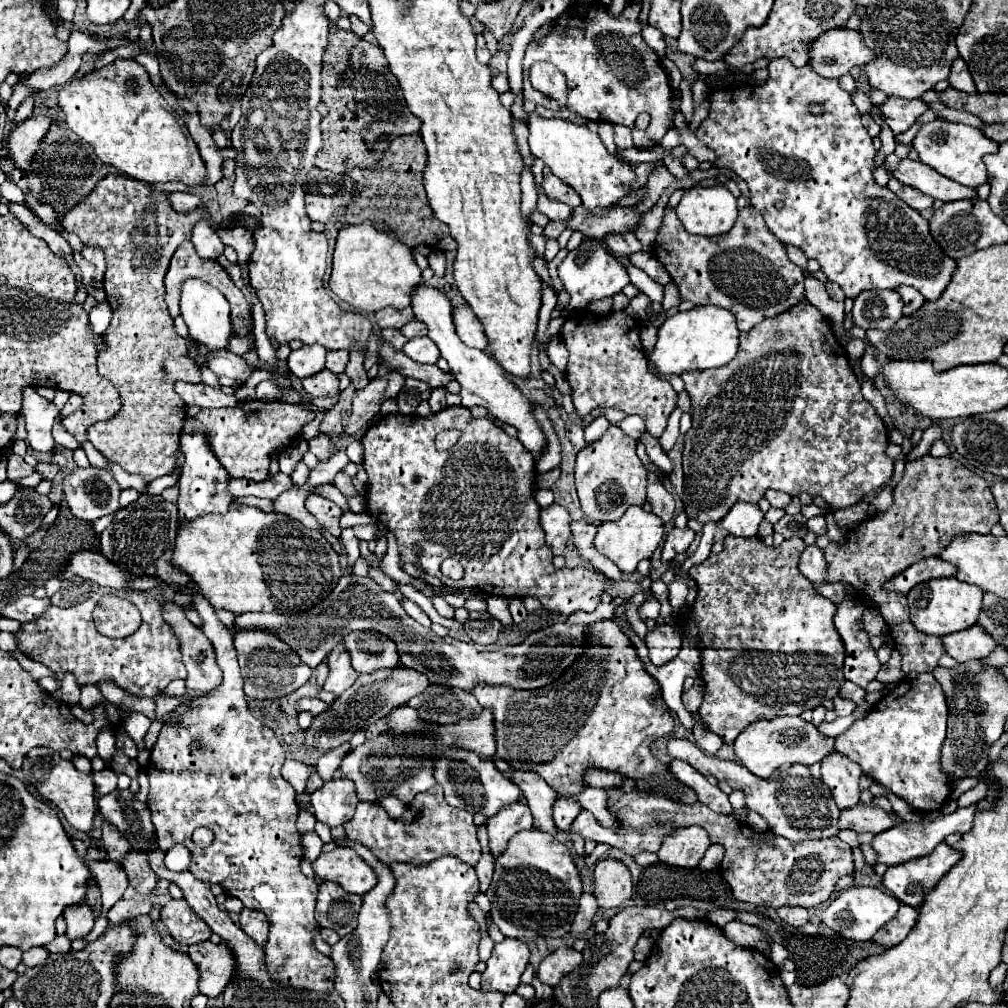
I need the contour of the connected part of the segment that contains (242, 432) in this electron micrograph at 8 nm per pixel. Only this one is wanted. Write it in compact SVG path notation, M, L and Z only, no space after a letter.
M244 401L234 409L202 409L196 417L186 417L184 431L192 431L196 427L206 429L208 443L216 453L222 467L234 479L252 479L264 481L268 477L268 465L274 451L288 447L298 439L300 429L314 421L314 413L306 411L300 405L288 405L282 401Z

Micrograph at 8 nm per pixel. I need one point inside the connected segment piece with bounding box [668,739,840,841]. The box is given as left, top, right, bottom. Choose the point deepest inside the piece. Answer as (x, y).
(797, 806)

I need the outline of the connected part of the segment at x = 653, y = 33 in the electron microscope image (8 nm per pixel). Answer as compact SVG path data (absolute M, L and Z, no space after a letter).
M646 25L642 29L642 35L644 35L644 41L656 51L656 55L660 55L660 59L666 57L666 43L660 39L660 31L652 25Z

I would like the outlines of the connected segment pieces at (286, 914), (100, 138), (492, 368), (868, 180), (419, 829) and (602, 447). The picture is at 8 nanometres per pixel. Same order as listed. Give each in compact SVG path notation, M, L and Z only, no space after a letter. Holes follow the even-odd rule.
M196 593L194 595L194 609L200 613L200 617L204 619L204 635L212 641L214 645L216 659L218 659L218 665L224 673L224 683L214 689L208 697L198 697L194 699L192 703L184 701L184 705L180 705L174 713L180 713L180 719L178 723L174 725L164 725L162 731L160 731L160 737L150 753L150 765L146 769L148 773L148 779L150 779L150 793L148 793L148 809L152 813L152 823L154 823L154 829L156 829L156 837L158 837L158 843L162 849L172 849L174 843L182 843L188 847L192 859L190 859L190 873L196 875L196 879L202 879L204 883L218 883L222 885L222 889L226 891L226 895L230 897L236 897L244 903L244 907L248 909L260 909L266 917L268 917L268 923L270 923L270 935L268 935L268 943L266 943L266 963L268 963L268 971L272 975L274 981L278 983L284 983L284 985L292 985L292 987L306 987L306 989L312 989L312 991L332 991L334 989L334 963L330 957L318 953L314 947L312 947L312 937L314 937L314 931L318 927L316 919L314 919L314 907L316 907L316 895L318 895L318 883L316 879L308 879L302 871L300 871L300 861L302 861L302 845L300 845L300 831L296 829L296 815L298 815L298 803L296 803L296 791L292 785L288 785L288 781L284 781L284 777L280 775L280 769L286 761L286 755L284 755L284 749L282 749L282 743L280 739L276 737L276 733L272 729L268 729L258 717L254 717L254 713L248 709L248 703L244 699L244 691L242 691L242 675L240 675L240 667L238 661L236 661L236 649L234 649L234 637L232 637L232 631L226 631L224 625L220 623L220 619L216 617L216 611L214 607L200 595ZM196 827L208 827L212 833L214 833L214 841L210 847L196 847L194 841L192 841L192 831Z
M116 59L112 65L92 71L78 81L70 81L66 87L62 87L58 91L58 103L60 103L62 113L66 115L66 125L80 139L90 143L94 147L96 155L104 163L114 165L118 171L130 175L132 179L138 179L144 183L176 181L176 183L184 183L188 187L198 187L204 183L204 179L208 175L206 165L202 163L196 143L184 131L182 117L176 111L172 111L168 101L150 83L146 69L142 65L138 65L136 61Z
M418 285L414 295L412 295L412 309L414 309L416 319L426 323L428 337L432 341L436 341L442 357L450 365L450 373L460 383L462 405L464 407L482 405L498 421L516 427L518 435L522 435L522 445L526 447L526 451L532 453L534 459L540 459L544 455L546 447L548 447L548 441L546 441L546 435L540 429L540 423L532 415L534 407L532 407L530 399L514 385L512 379L506 377L504 369L492 357L488 357L480 349L470 349L464 343L460 343L460 337L456 335L454 321L452 321L452 303L446 299L446 295L442 291L438 291L438 289L434 289L434 287Z
M774 59L770 65L770 77L764 85L742 85L742 87L732 87L728 91L716 91L710 95L710 113L708 117L700 123L700 127L696 129L696 137L702 139L714 153L716 153L716 167L720 169L730 169L734 171L738 177L742 177L748 183L750 189L750 203L762 213L768 229L782 241L782 243L790 243L796 245L804 251L804 255L808 259L816 259L820 263L822 273L840 285L840 289L844 291L846 297L856 297L860 291L864 289L894 289L898 285L910 285L916 287L926 301L938 299L940 293L946 289L946 285L952 279L952 273L956 269L956 261L950 259L948 255L944 255L940 251L940 247L936 245L936 241L932 239L930 231L928 231L928 221L916 213L914 209L910 209L902 199L898 199L888 187L880 187L874 181L872 175L872 163L874 163L874 155L876 149L872 145L872 137L868 135L868 131L864 129L864 125L860 123L860 113L854 107L850 93L840 89L836 79L824 79L820 75L816 75L810 67L794 67L788 59ZM810 103L820 103L824 107L824 113L820 117L814 117L808 107Z
M440 785L416 795L398 821L390 819L388 813L380 807L374 807L374 803L358 803L354 817L344 825L344 829L350 839L366 845L382 863L400 861L410 865L428 865L434 859L452 855L470 867L476 867L482 857L472 813L450 807L444 799L444 793L440 791Z
M610 425L608 431L596 443L590 443L576 457L576 491L582 503L586 517L604 521L620 519L628 507L644 505L646 501L646 479L648 471L642 467L636 455L636 441L628 437L616 425Z

